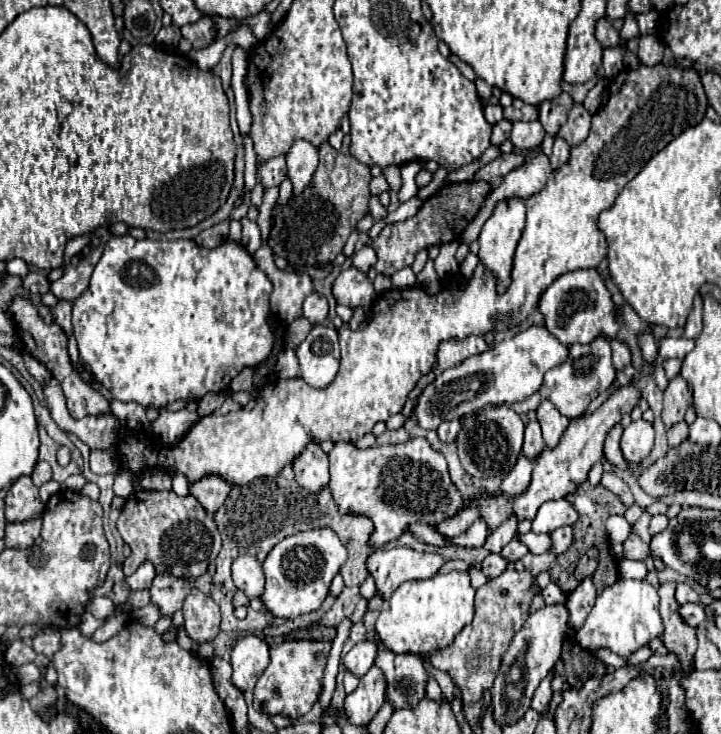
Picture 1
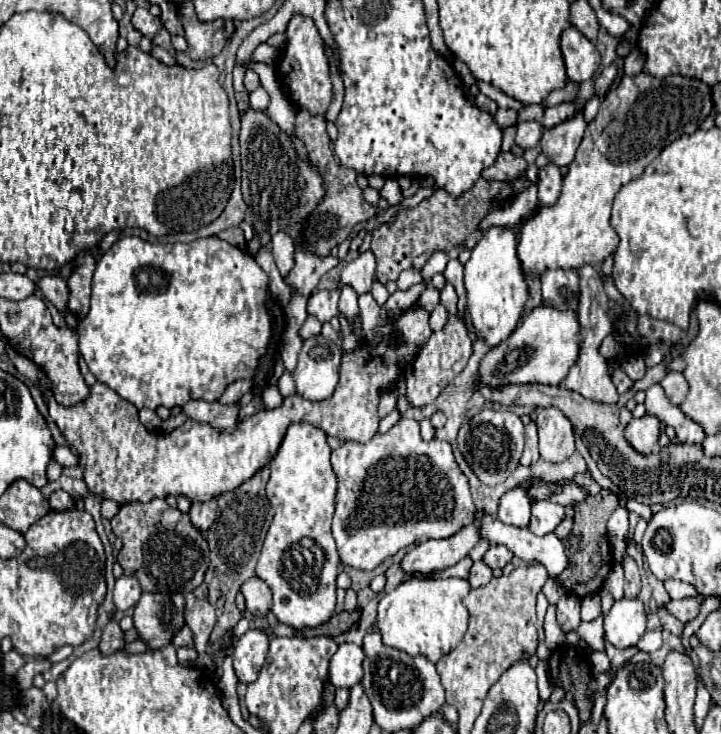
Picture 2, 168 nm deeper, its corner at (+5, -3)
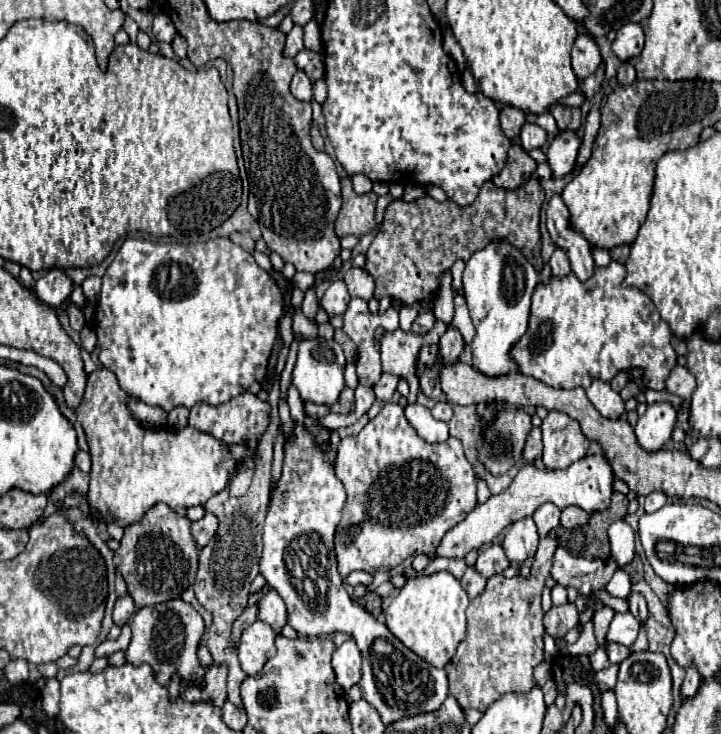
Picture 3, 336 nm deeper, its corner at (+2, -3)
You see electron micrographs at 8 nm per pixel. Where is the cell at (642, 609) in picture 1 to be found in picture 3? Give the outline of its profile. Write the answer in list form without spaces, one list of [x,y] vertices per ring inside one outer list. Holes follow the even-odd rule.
[[[631,612],[627,614],[615,614],[609,632],[607,632],[607,640],[615,642],[615,644],[623,644],[623,646],[631,646],[639,634],[641,624],[633,618]]]

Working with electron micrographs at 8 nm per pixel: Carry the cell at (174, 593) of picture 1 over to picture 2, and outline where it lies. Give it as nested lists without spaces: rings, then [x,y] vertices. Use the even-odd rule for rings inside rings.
[[[142,594],[134,608],[134,628],[152,650],[162,648],[184,624],[182,594]]]

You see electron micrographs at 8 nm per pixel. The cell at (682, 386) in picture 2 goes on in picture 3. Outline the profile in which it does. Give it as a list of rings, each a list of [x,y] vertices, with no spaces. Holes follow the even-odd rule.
[[[675,366],[669,374],[669,380],[667,380],[667,392],[675,394],[675,396],[681,396],[683,400],[689,400],[691,394],[695,390],[695,378],[693,374],[685,368],[685,366]]]

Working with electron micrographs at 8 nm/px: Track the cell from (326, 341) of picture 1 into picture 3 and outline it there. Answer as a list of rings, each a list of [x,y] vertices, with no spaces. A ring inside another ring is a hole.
[[[325,338],[303,340],[299,344],[299,354],[293,368],[291,384],[299,390],[303,400],[311,400],[317,404],[335,404],[339,400],[341,390],[345,388],[343,370],[345,370],[345,354],[341,344],[337,344],[335,340],[325,340]]]

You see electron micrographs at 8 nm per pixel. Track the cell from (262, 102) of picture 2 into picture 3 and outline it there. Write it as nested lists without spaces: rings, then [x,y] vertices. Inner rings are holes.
[[[297,70],[291,82],[291,92],[297,100],[311,100],[313,98],[313,84],[309,80],[309,76],[303,70]]]

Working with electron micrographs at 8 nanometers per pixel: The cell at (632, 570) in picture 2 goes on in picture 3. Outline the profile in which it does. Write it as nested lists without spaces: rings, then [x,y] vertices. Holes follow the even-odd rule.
[[[631,594],[631,598],[629,598],[629,610],[631,610],[631,614],[641,622],[641,624],[645,624],[645,620],[647,620],[647,604],[645,604],[645,598],[641,596],[641,594]]]

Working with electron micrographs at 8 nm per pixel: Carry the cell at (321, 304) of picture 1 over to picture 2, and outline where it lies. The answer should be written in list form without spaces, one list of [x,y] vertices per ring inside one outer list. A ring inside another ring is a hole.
[[[318,290],[308,298],[308,314],[316,316],[320,322],[328,322],[338,316],[338,290]]]

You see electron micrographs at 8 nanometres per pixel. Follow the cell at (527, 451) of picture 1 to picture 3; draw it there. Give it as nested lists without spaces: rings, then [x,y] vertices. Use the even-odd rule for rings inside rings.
[[[533,428],[531,434],[527,436],[525,448],[523,448],[523,458],[527,462],[533,462],[535,458],[539,458],[543,452],[543,444],[541,444],[541,428]]]

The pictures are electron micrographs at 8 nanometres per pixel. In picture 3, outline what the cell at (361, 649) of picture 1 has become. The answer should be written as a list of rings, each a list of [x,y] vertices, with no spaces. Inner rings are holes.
[[[353,640],[343,642],[333,654],[333,670],[337,674],[337,682],[349,692],[353,684],[361,678],[361,652]]]

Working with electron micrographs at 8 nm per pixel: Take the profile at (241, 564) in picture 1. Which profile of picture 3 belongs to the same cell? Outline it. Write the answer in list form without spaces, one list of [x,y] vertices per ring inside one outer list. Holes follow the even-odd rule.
[[[271,590],[257,604],[259,604],[259,616],[257,618],[267,622],[275,634],[281,634],[283,626],[287,624],[287,608],[285,608],[285,602],[281,600],[281,596],[275,590]]]

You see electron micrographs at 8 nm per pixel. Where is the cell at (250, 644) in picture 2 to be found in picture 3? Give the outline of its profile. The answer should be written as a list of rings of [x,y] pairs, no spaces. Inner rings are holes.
[[[257,620],[253,622],[241,636],[237,652],[239,652],[239,664],[247,676],[257,674],[263,664],[275,654],[275,632],[269,628],[269,624]]]

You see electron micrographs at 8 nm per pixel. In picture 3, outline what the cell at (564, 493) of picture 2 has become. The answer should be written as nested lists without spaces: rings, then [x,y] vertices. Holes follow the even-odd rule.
[[[601,454],[585,456],[577,462],[573,462],[569,468],[553,470],[553,472],[537,470],[533,464],[527,464],[519,470],[513,484],[505,492],[491,496],[485,504],[475,506],[475,510],[469,512],[467,518],[461,524],[457,524],[453,530],[449,530],[445,534],[445,538],[441,540],[441,544],[437,546],[435,556],[465,558],[467,552],[471,552],[473,548],[481,548],[481,546],[489,544],[505,526],[509,526],[509,524],[513,524],[521,518],[531,516],[535,512],[535,508],[545,504],[545,502],[551,502],[557,508],[579,506],[589,514],[605,510],[611,504],[613,482],[615,482],[613,468],[607,462],[607,458],[601,456]]]

